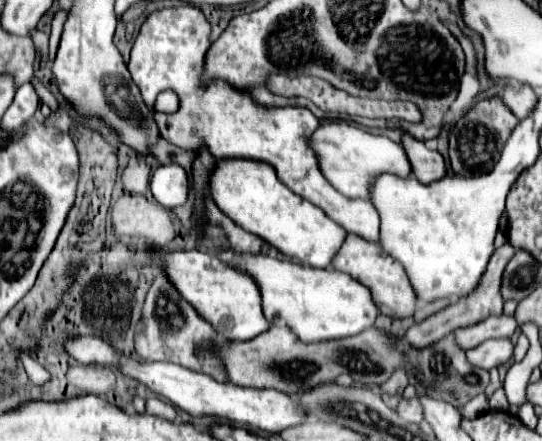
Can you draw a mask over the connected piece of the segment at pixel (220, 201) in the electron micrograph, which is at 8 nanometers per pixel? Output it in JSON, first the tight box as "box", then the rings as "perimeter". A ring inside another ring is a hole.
{"box":[209,159,347,269],"perimeter":[[[221,159],[211,171],[209,183],[209,195],[221,213],[295,261],[323,269],[331,265],[331,257],[339,251],[339,245],[343,245],[343,235],[347,235],[347,231],[331,221],[317,205],[291,193],[291,189],[277,179],[275,169],[265,161]]]}

